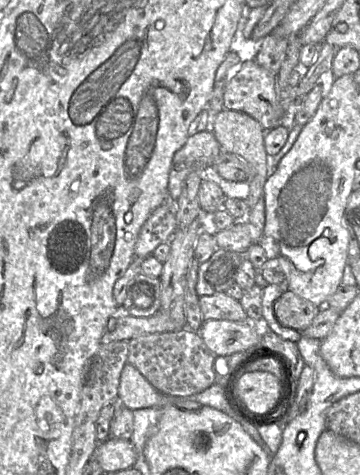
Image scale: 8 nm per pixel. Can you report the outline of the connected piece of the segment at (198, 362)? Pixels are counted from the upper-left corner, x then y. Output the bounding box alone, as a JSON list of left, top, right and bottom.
[127,328,214,397]

